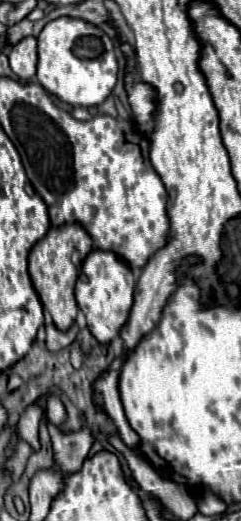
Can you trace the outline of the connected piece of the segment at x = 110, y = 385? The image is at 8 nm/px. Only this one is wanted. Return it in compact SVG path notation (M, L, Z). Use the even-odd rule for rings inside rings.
M117 358L109 372L105 372L97 382L95 382L95 404L103 406L105 412L113 418L115 426L119 428L119 434L123 438L123 442L129 448L137 446L137 434L133 434L133 430L129 430L129 422L125 422L125 412L121 410L121 400L117 394L117 370L121 368L123 358Z

